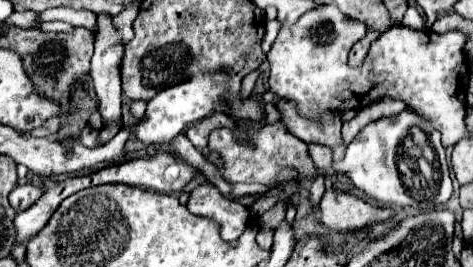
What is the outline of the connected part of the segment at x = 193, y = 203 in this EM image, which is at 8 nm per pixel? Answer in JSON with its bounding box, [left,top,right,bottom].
[187,182,255,242]

